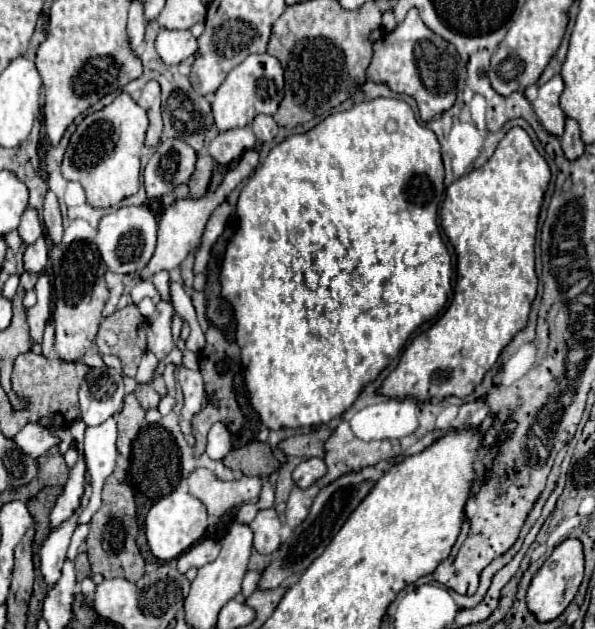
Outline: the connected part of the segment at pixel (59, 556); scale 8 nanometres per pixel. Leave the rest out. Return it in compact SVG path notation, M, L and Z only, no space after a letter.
M82 500L82 506L78 508L78 512L70 520L66 520L58 530L52 530L50 536L46 538L46 542L42 544L40 570L44 574L48 588L54 586L54 582L58 582L58 578L62 574L62 566L66 560L66 550L70 546L70 536L72 536L74 526L76 526L76 518L84 510L86 504L88 504L88 500Z

